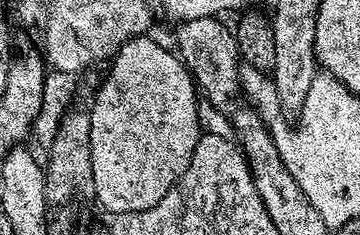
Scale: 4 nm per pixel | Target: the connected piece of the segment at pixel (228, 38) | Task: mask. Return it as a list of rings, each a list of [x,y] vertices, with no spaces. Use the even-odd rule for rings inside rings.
[[[217,17],[188,20],[177,29],[176,50],[185,62],[190,77],[194,79],[204,98],[206,93],[205,101],[209,105],[226,108],[240,94],[240,55],[235,31],[230,26],[226,27]]]

